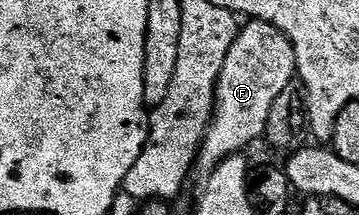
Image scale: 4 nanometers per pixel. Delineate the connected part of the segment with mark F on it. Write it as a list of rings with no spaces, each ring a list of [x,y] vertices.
[[[251,20],[240,29],[235,37],[233,48],[229,48],[229,56],[225,56],[225,68],[221,68],[219,79],[215,85],[215,110],[211,114],[211,123],[207,125],[207,133],[203,135],[203,147],[199,150],[198,169],[210,172],[234,154],[246,151],[250,142],[255,142],[267,133],[269,112],[273,112],[273,100],[281,96],[296,81],[295,53],[291,42],[271,22]]]

